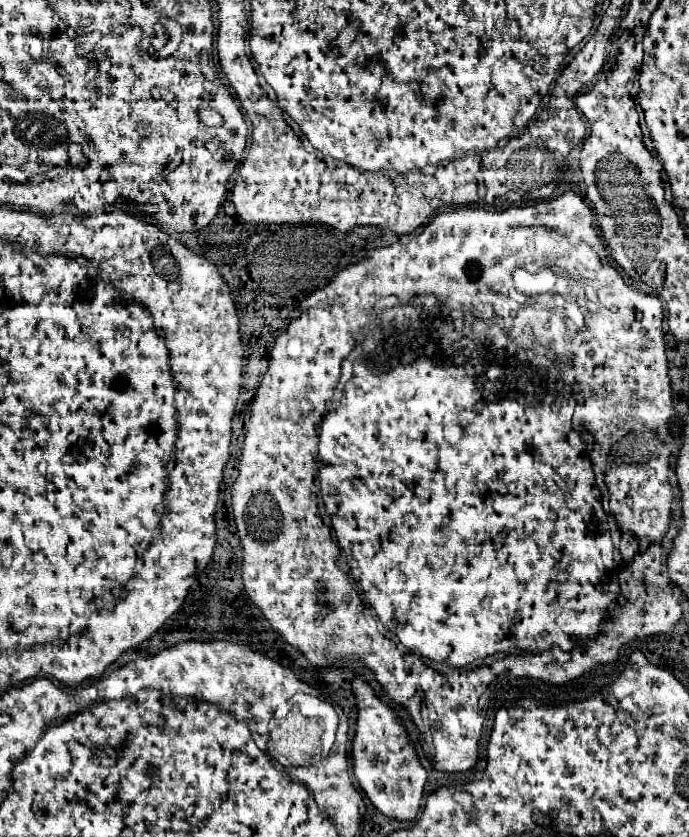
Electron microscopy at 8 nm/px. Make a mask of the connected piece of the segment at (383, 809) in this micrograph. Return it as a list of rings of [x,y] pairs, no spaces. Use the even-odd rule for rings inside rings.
[[[355,677],[351,685],[359,707],[357,733],[353,739],[355,779],[379,813],[397,821],[413,821],[425,793],[427,771],[421,767],[419,757],[407,739],[405,727],[399,723],[393,709],[379,701],[371,685],[365,683],[361,677]]]

